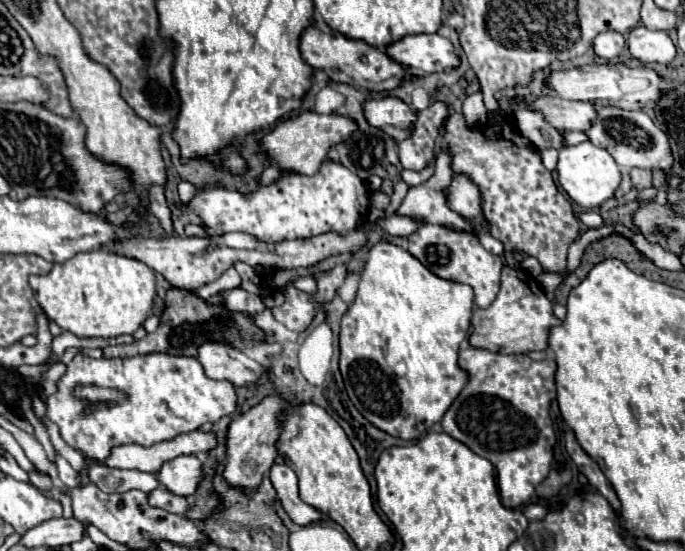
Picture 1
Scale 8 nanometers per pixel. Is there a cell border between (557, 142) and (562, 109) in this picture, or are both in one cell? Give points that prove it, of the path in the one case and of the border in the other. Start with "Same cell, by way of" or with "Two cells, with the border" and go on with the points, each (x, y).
Two cells, with the border (527, 104), (532, 110), (541, 112), (543, 114), (543, 117), (546, 117), (546, 120), (550, 122), (550, 124), (554, 126), (554, 128), (563, 131)

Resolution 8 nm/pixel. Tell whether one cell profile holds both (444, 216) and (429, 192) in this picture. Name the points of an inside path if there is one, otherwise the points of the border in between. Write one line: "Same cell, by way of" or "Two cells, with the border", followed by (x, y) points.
Same cell, by way of (437, 204)

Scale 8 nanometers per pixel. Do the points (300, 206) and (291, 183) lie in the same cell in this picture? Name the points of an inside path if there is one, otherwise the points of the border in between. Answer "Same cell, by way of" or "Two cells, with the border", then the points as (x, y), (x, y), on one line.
Same cell, by way of (296, 192)

